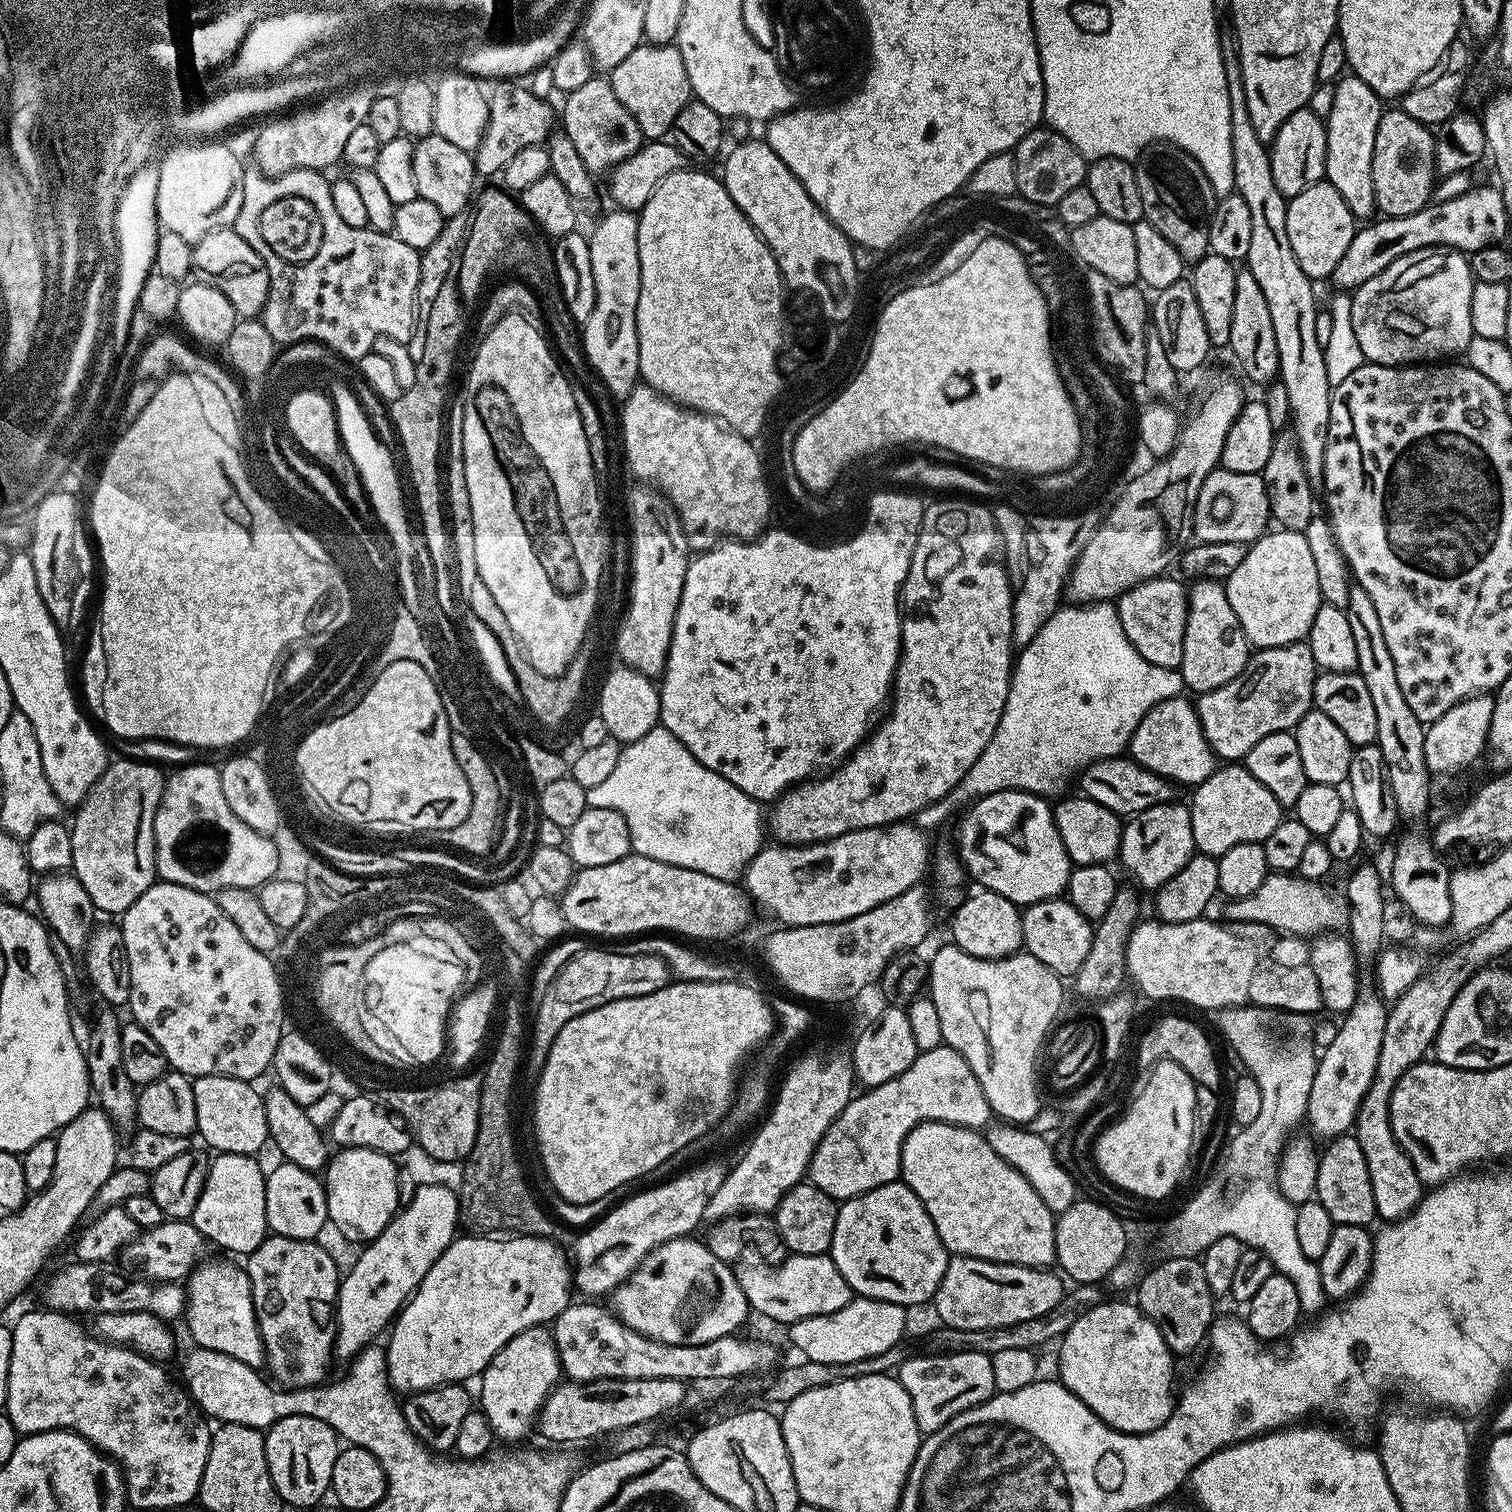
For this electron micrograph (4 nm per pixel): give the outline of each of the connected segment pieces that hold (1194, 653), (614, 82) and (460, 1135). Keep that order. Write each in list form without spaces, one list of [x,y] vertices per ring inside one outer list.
[[[1201,580],[1195,581],[1196,585],[1188,588],[1188,617],[1186,618],[1186,638],[1182,642],[1182,662],[1179,666],[1180,677],[1184,679],[1185,689],[1193,693],[1213,692],[1218,690],[1218,686],[1226,686],[1248,664],[1250,655],[1250,645],[1242,626],[1238,622],[1238,614],[1230,607],[1230,598],[1226,598],[1224,593],[1224,584],[1218,580]]]
[[[642,42],[618,66],[610,69],[610,83],[618,102],[630,110],[638,130],[642,130],[645,141],[660,142],[671,133],[674,118],[688,101],[693,99],[690,78],[686,78],[686,65],[675,43],[649,44]]]
[[[466,1074],[457,1075],[460,1076],[457,1080],[437,1088],[416,1086],[416,1096],[408,1096],[408,1086],[404,1086],[404,1096],[392,1096],[391,1111],[404,1119],[414,1144],[442,1162],[467,1160],[478,1134],[478,1098],[482,1082],[479,1075],[462,1075]]]

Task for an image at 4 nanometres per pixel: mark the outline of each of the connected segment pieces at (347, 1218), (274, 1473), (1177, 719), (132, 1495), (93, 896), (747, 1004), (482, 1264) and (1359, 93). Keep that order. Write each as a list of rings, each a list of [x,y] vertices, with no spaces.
[[[340,1148],[326,1165],[326,1191],[328,1193],[328,1219],[348,1240],[377,1240],[401,1207],[398,1198],[397,1161],[391,1156],[369,1148]]]
[[[291,1416],[290,1418],[282,1418],[278,1423],[267,1429],[264,1438],[266,1462],[270,1470],[270,1478],[274,1482],[281,1501],[288,1506],[293,1504],[296,1508],[312,1508],[324,1495],[327,1497],[332,1486],[334,1462],[338,1458],[341,1447],[342,1444],[336,1435],[336,1431],[318,1418]]]
[[[1181,694],[1166,702],[1158,702],[1138,722],[1138,730],[1134,730],[1132,741],[1128,743],[1126,752],[1136,763],[1148,768],[1154,774],[1165,776],[1177,785],[1201,784],[1218,767],[1218,757],[1206,742],[1206,734],[1200,725],[1195,703]]]
[[[33,1310],[22,1314],[16,1324],[11,1325],[12,1353],[10,1354],[10,1378],[6,1390],[6,1409],[8,1421],[20,1434],[33,1432],[53,1432],[55,1428],[62,1428],[69,1432],[77,1432],[82,1438],[86,1438],[94,1447],[100,1449],[105,1456],[111,1458],[118,1465],[124,1478],[124,1491],[129,1505],[136,1508],[180,1508],[197,1499],[200,1495],[200,1483],[202,1474],[206,1470],[206,1458],[210,1454],[213,1429],[208,1428],[209,1421],[203,1412],[197,1408],[192,1397],[179,1383],[176,1384],[163,1372],[159,1363],[153,1362],[147,1356],[141,1356],[132,1348],[121,1348],[118,1344],[109,1344],[107,1340],[88,1332],[80,1324],[75,1324],[71,1315],[51,1310]]]
[[[135,758],[119,759],[109,763],[108,769],[75,809],[76,817],[70,821],[73,840],[70,871],[82,886],[86,886],[86,894],[90,894],[90,902],[100,914],[123,914],[158,880],[154,818],[158,814],[166,776],[155,763]]]
[[[676,980],[669,982],[662,990],[654,990],[654,994],[642,994],[638,998],[622,998],[614,1002],[606,1002],[602,1006],[598,1006],[594,1010],[586,1010],[586,1014],[578,1014],[578,1018],[570,1018],[570,1022],[566,1022],[566,1026],[562,1026],[562,1030],[558,1030],[558,1038],[554,1038],[554,1046],[550,1046],[550,1054],[546,1058],[546,1066],[540,1071],[536,1084],[536,1105],[532,1108],[532,1124],[536,1127],[534,1132],[535,1147],[540,1152],[540,1160],[544,1163],[544,1172],[548,1175],[548,1180],[552,1183],[551,1191],[562,1199],[568,1200],[574,1204],[584,1204],[594,1202],[595,1199],[600,1199],[604,1195],[609,1194],[612,1190],[621,1190],[631,1180],[636,1180],[639,1176],[644,1176],[647,1172],[652,1172],[655,1168],[664,1168],[667,1165],[668,1159],[680,1147],[686,1146],[688,1142],[696,1136],[704,1135],[724,1119],[729,1108],[733,1105],[733,1097],[738,1091],[738,1080],[736,1084],[736,1071],[740,1068],[740,1063],[747,1058],[748,1055],[755,1053],[771,1036],[774,1029],[774,1015],[772,1012],[771,1003],[765,998],[762,993],[756,988],[751,988],[750,985],[744,984],[740,980],[723,980],[722,982],[686,982],[685,980]]]
[[[484,1234],[457,1235],[452,1244],[446,1246],[446,1250],[438,1258],[438,1262],[434,1262],[434,1266],[430,1266],[426,1278],[422,1278],[422,1282],[412,1293],[411,1300],[400,1309],[394,1323],[391,1325],[390,1333],[392,1332],[392,1337],[389,1338],[388,1344],[386,1343],[389,1385],[397,1393],[411,1394],[425,1392],[431,1388],[441,1388],[443,1384],[468,1382],[471,1376],[476,1378],[483,1373],[484,1369],[488,1367],[488,1363],[494,1358],[494,1354],[498,1354],[498,1350],[502,1350],[502,1346],[506,1346],[506,1342],[510,1342],[510,1338],[522,1334],[522,1330],[551,1325],[556,1317],[562,1314],[562,1310],[566,1310],[574,1300],[574,1296],[572,1296],[572,1292],[574,1293],[574,1268],[570,1263],[569,1253],[567,1256],[555,1244],[556,1242],[555,1239],[543,1236],[509,1235],[507,1238],[489,1238]]]
[[[1345,74],[1335,81],[1334,110],[1326,118],[1328,141],[1326,142],[1326,166],[1324,175],[1327,183],[1342,194],[1342,202],[1350,206],[1357,221],[1368,222],[1377,215],[1378,209],[1374,198],[1374,134],[1378,134],[1378,122],[1382,111],[1382,97],[1362,78],[1355,74]]]

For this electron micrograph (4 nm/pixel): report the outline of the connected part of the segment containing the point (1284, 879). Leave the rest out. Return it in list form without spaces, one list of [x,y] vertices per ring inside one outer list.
[[[1269,874],[1252,895],[1241,900],[1228,900],[1228,916],[1232,920],[1245,920],[1248,924],[1269,924],[1281,928],[1281,933],[1315,938],[1345,923],[1346,912],[1336,896],[1323,883],[1301,880],[1296,874]]]

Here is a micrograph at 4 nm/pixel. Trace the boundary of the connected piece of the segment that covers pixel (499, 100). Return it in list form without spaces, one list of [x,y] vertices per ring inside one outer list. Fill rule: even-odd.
[[[500,82],[495,85],[496,88],[488,96],[488,125],[480,139],[480,145],[477,146],[474,153],[474,163],[477,173],[481,177],[492,176],[503,173],[506,162],[518,154],[518,150],[526,150],[526,146],[541,146],[553,135],[552,129],[552,108],[548,100],[539,100],[530,94],[527,86],[520,82]]]

